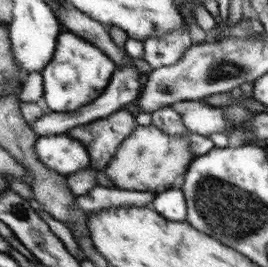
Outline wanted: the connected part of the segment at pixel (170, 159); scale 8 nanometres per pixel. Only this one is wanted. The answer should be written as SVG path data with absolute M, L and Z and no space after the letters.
M135 125L133 132L120 144L113 158L101 170L113 182L115 189L156 192L162 188L177 186L180 180L175 178L186 172L185 166L191 156L189 136L169 136L152 125Z

